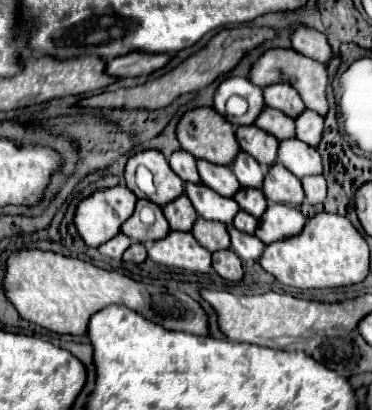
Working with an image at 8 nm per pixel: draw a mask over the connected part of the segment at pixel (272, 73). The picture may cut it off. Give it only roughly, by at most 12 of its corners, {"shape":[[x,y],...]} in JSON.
{"shape":[[270,48],[252,64],[256,86],[288,82],[322,116],[324,64],[292,48]]}

